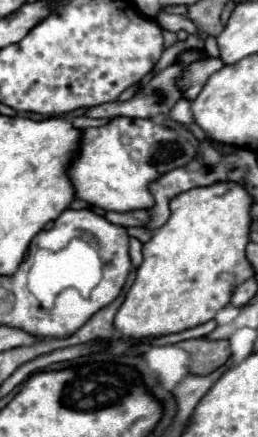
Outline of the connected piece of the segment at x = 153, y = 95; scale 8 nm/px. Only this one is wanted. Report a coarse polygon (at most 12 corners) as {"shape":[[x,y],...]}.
{"shape":[[181,65],[155,75],[139,95],[87,109],[87,117],[165,115],[183,93]]}

